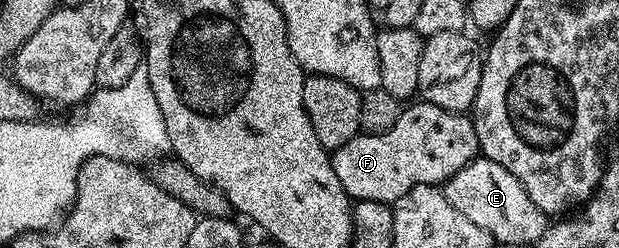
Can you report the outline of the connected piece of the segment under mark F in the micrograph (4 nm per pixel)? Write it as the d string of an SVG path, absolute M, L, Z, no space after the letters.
M417 103L403 107L400 118L396 118L396 126L392 126L392 130L359 134L352 137L344 146L333 149L332 163L336 170L336 178L340 178L340 186L344 186L351 201L371 200L393 206L405 198L408 190L412 190L416 184L445 185L465 164L479 155L478 135L474 129L474 121L469 115L445 112L435 104Z

